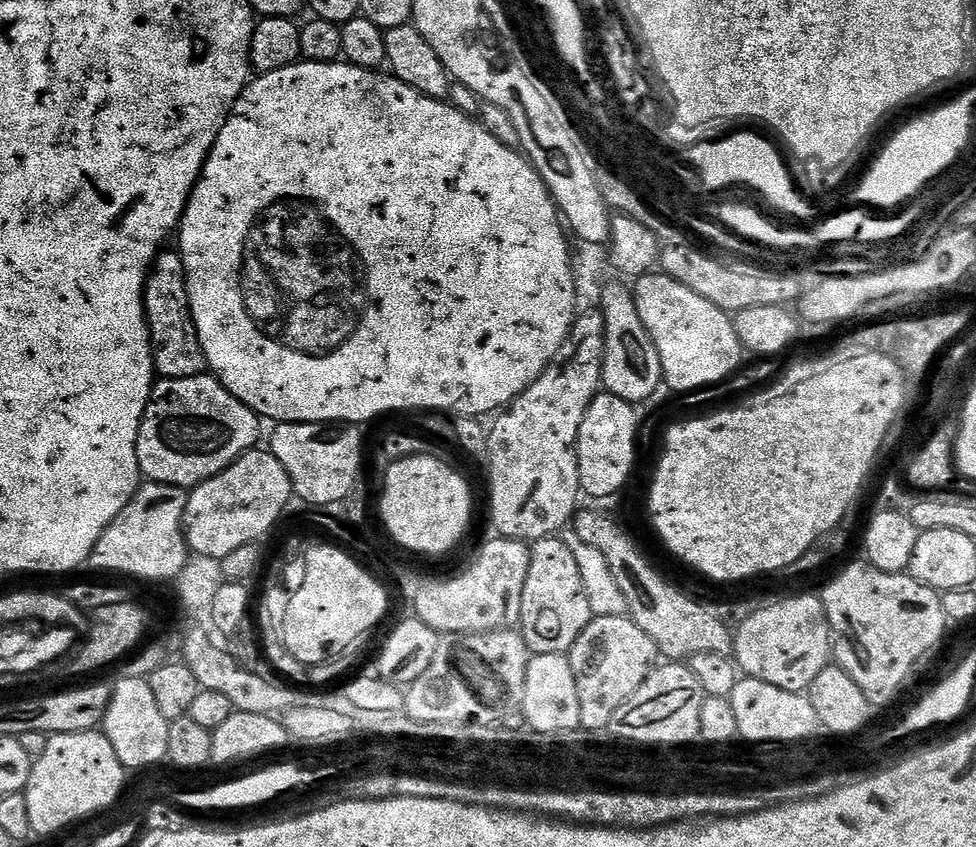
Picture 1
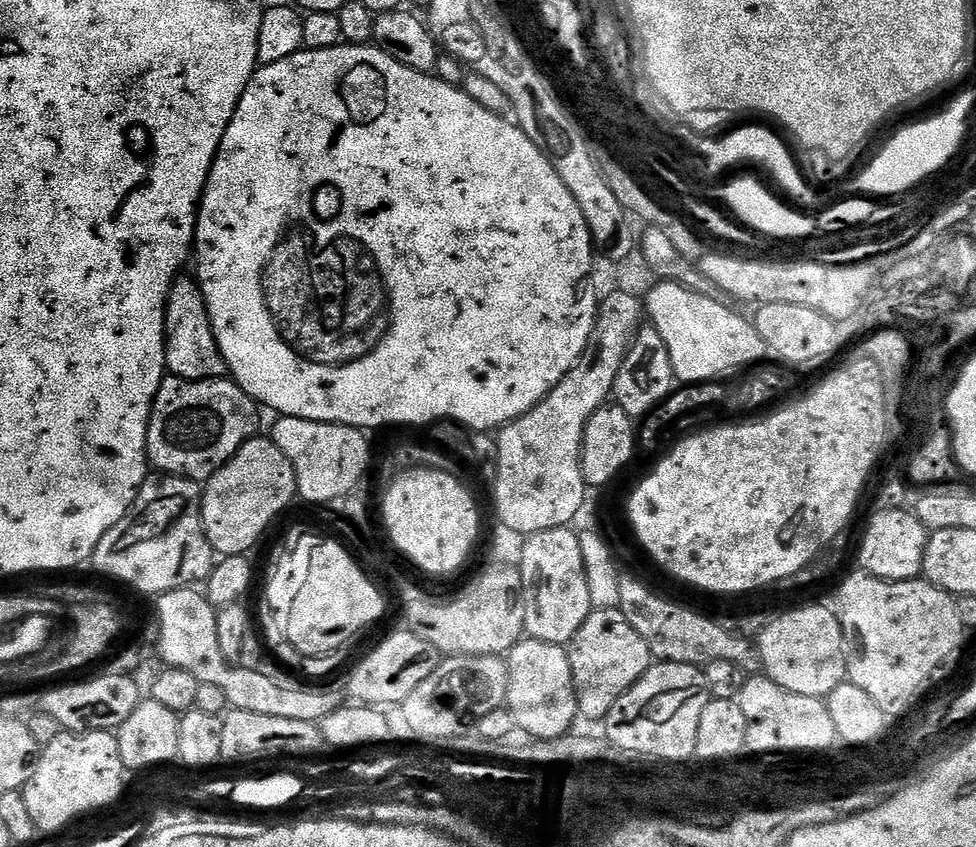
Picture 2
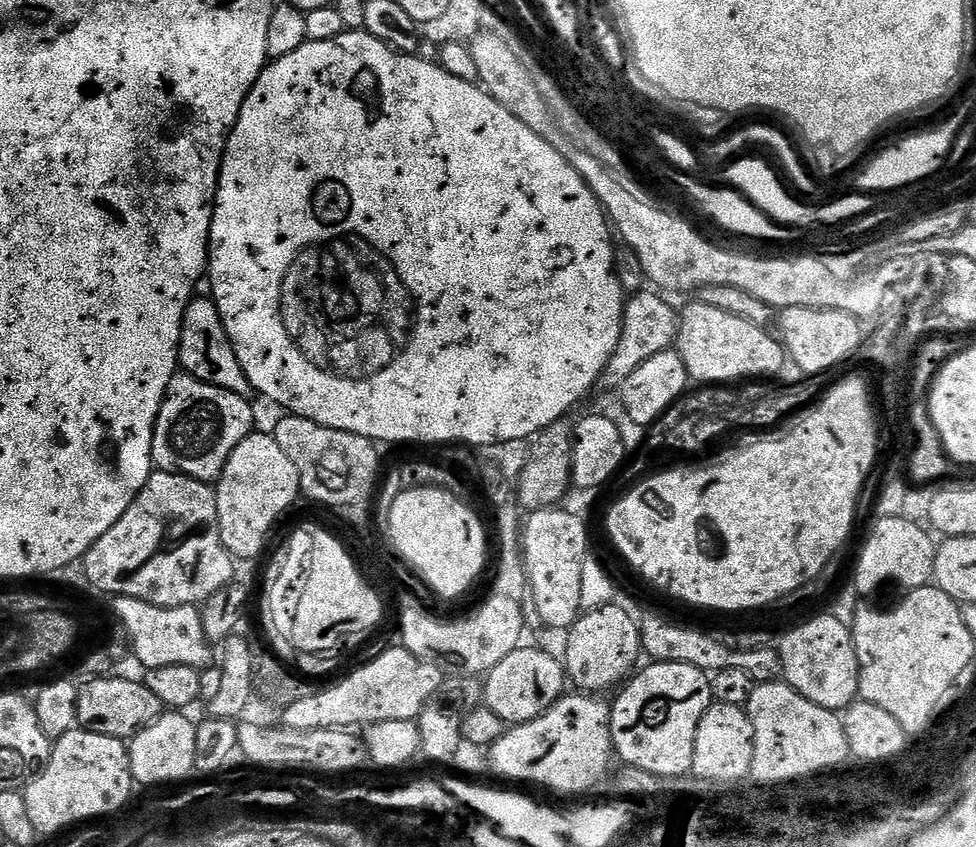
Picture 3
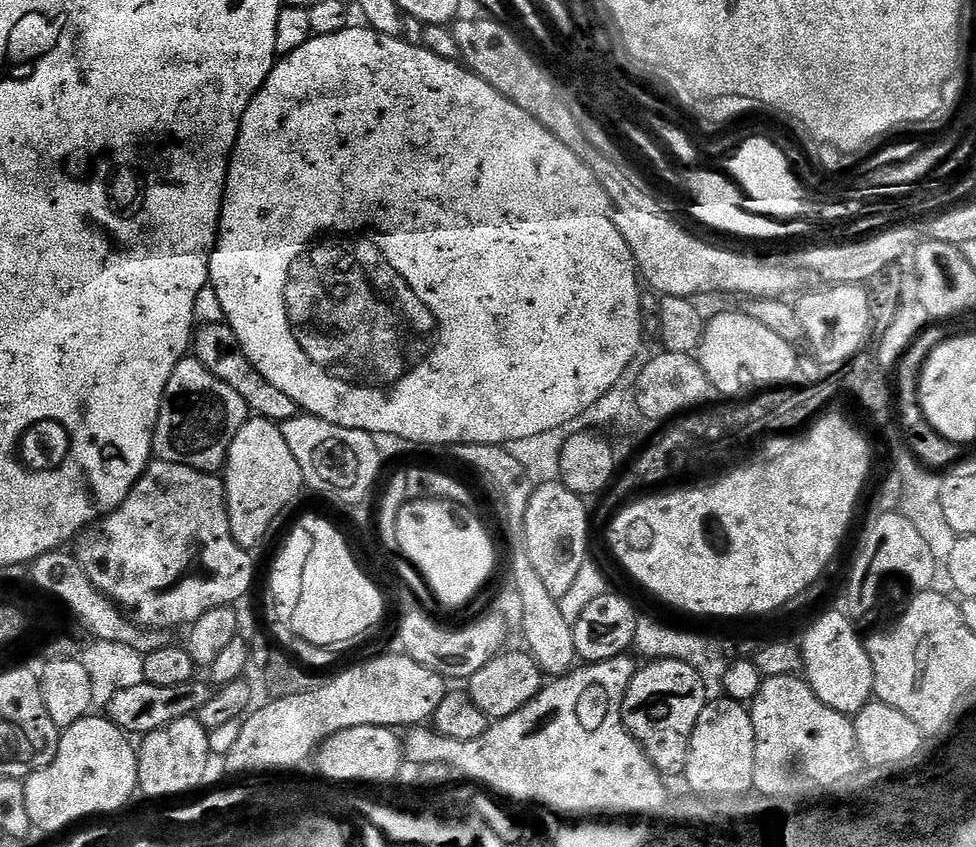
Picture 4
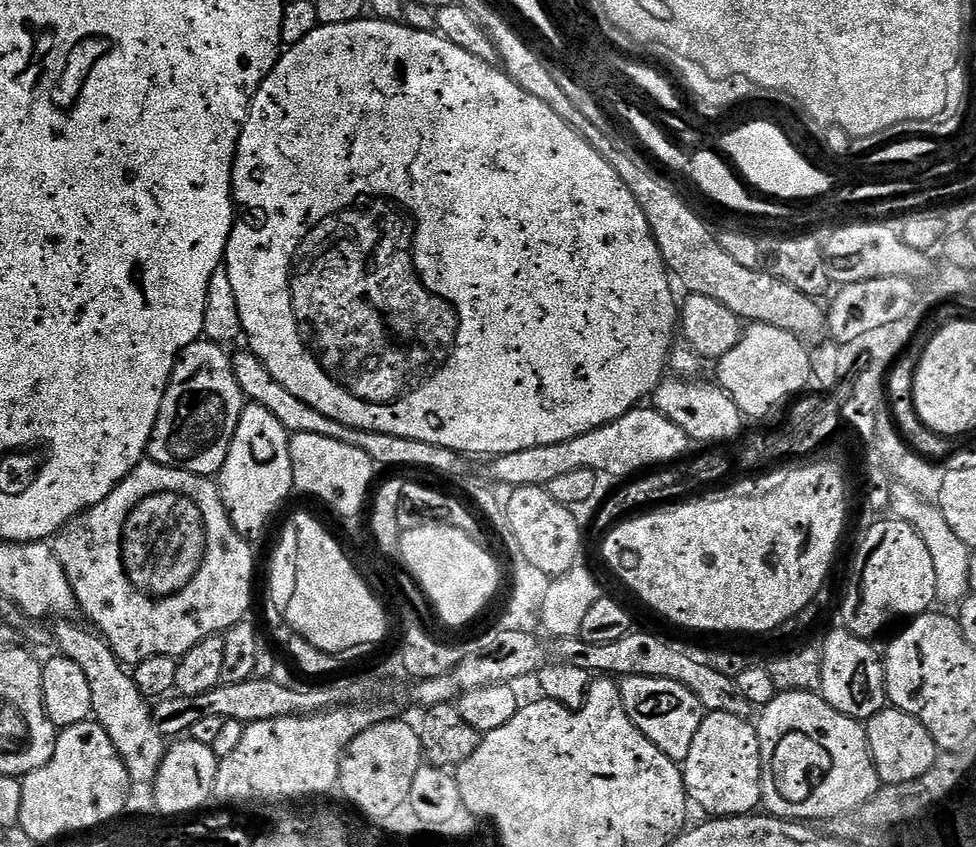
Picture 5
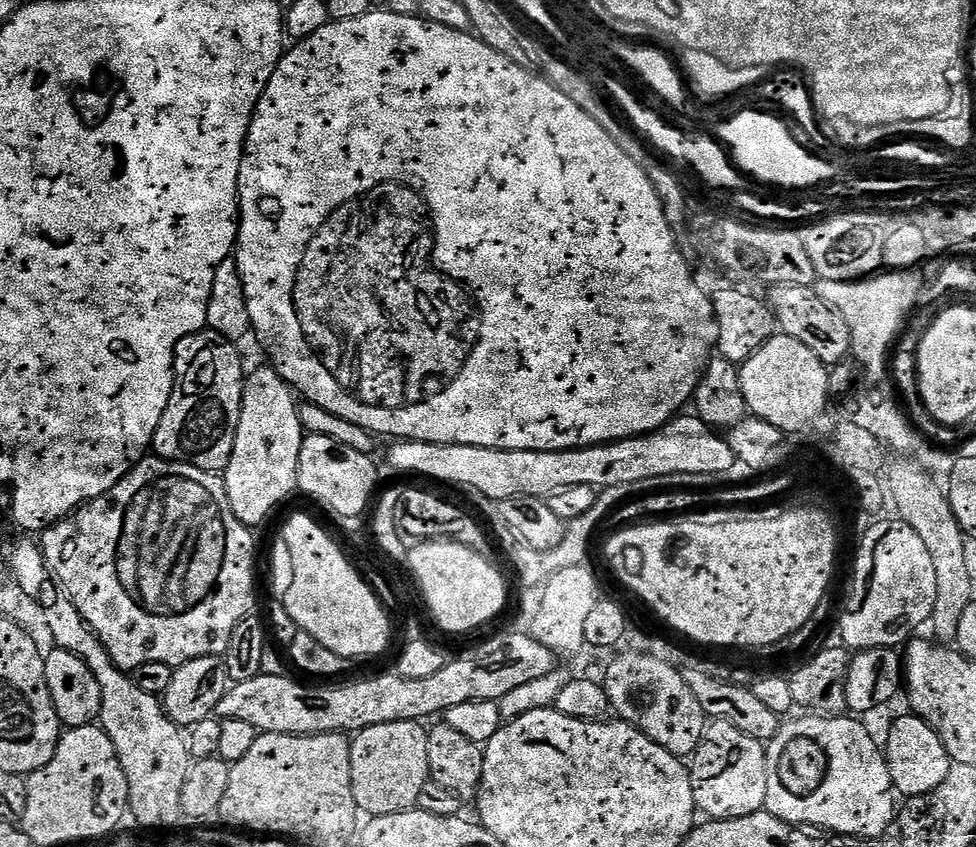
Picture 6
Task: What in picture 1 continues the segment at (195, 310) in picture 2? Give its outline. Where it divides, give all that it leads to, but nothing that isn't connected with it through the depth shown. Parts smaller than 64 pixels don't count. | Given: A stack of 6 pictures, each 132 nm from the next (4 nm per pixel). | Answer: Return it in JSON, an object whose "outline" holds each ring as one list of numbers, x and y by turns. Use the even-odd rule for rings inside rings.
{"outline":[[162,250,156,255,152,271,148,273,148,281,144,284,144,313,152,339,155,375,165,380,203,376,208,363,198,342,198,330,190,310,184,259,180,257,179,251,168,251]]}

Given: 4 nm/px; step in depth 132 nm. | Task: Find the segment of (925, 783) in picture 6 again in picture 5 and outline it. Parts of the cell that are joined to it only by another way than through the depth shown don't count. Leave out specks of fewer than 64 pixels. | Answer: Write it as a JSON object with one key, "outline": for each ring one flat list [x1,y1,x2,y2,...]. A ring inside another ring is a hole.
{"outline":[[885,706,880,712,875,713,866,721,868,733,868,749,884,784,914,782,920,779,931,767,934,766,938,749,934,738,910,714,902,710]]}

